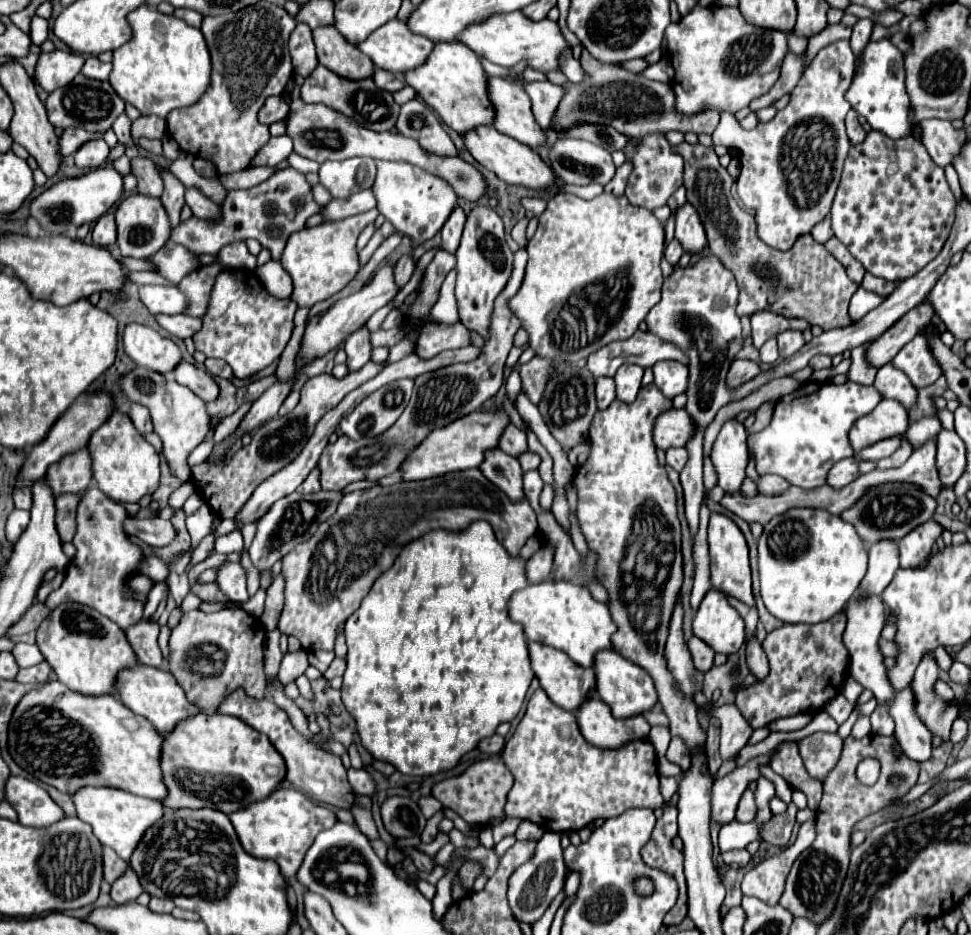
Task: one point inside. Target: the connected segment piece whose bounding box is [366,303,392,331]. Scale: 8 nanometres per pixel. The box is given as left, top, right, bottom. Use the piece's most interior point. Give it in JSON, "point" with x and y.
{"point":[373,324]}

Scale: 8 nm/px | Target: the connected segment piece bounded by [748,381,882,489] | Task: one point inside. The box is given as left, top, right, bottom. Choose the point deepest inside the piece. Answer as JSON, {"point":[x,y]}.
{"point":[808,433]}

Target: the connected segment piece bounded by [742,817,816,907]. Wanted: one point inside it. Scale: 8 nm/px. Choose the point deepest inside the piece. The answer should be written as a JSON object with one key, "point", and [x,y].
{"point":[766,880]}

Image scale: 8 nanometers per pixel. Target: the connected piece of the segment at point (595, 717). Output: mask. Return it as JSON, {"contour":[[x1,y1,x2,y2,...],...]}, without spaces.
{"contour":[[588,697,582,701,574,715,584,739,602,749,614,749,622,743,644,739,650,731,650,725,642,715,614,719,610,715,610,707,606,707,606,703,598,697]]}

